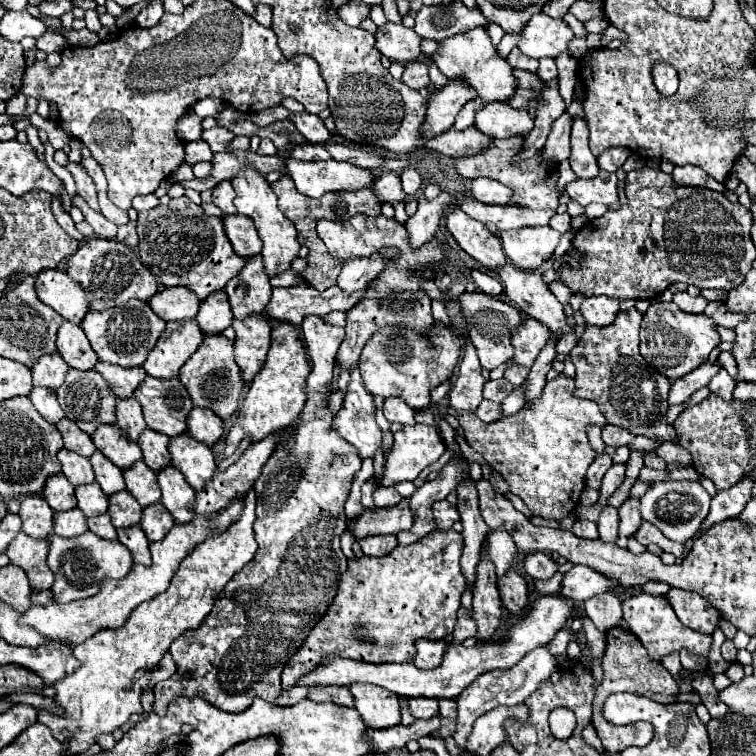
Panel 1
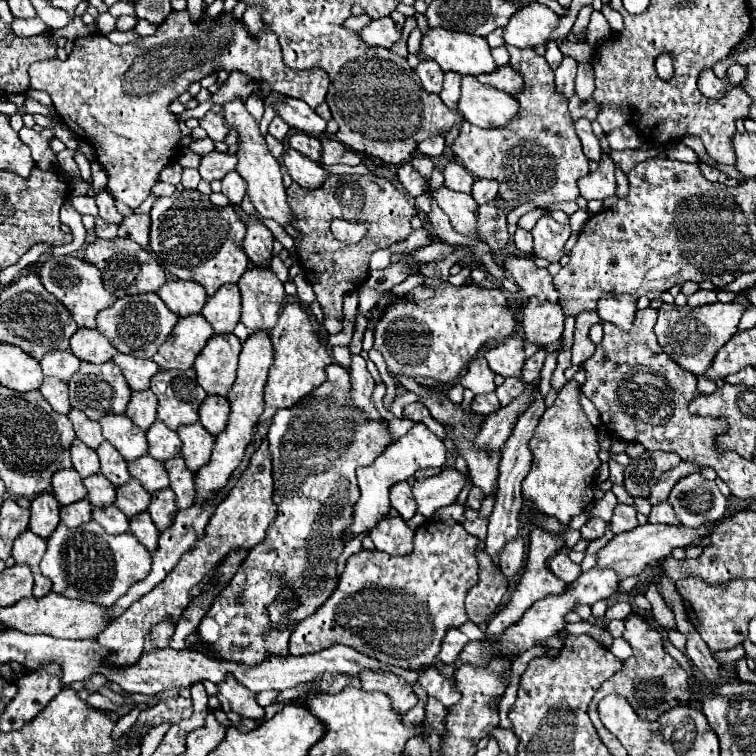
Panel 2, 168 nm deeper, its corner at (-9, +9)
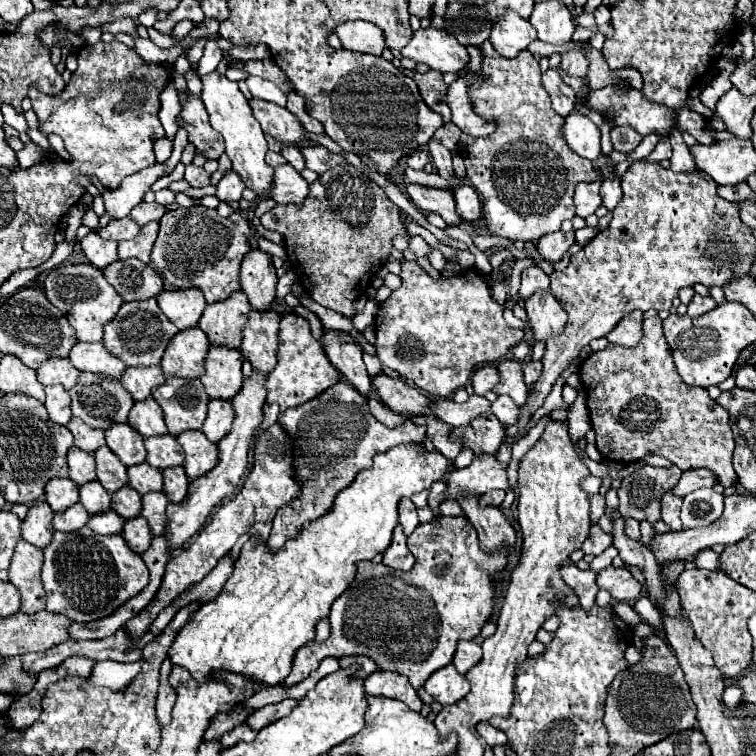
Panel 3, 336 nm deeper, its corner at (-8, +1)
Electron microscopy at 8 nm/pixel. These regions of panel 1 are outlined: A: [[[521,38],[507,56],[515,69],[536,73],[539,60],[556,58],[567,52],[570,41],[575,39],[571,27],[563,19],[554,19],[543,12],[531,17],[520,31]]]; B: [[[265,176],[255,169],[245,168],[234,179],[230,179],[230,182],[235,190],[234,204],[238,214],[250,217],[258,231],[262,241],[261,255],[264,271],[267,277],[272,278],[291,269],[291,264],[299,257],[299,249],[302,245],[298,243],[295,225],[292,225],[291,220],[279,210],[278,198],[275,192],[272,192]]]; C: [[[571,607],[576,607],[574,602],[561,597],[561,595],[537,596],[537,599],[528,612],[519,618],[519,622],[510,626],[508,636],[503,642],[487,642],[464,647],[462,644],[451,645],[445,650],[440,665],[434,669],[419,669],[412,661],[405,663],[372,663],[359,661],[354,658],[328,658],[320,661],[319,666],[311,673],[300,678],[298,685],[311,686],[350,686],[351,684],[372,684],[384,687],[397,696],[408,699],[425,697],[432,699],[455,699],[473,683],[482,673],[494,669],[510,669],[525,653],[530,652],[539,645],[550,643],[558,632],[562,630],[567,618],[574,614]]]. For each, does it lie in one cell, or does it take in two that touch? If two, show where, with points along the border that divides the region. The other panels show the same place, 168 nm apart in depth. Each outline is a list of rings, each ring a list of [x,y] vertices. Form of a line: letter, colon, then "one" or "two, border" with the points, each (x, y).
A: two, border (516, 47), (526, 55), (538, 60)
B: one
C: one

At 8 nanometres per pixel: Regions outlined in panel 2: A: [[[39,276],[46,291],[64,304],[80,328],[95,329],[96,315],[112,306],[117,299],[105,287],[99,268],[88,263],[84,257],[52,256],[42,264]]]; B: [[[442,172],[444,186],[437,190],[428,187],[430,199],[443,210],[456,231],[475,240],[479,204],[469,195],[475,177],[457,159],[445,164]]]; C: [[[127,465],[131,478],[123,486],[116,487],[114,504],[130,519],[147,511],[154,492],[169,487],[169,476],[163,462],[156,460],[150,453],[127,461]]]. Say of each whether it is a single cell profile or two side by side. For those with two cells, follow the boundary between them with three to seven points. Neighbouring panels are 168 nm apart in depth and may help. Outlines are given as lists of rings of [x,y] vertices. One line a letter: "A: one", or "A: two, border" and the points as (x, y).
A: one
B: two, border (444, 186), (446, 185), (450, 189), (468, 194)
C: two, border (131, 477), (133, 476), (151, 494)

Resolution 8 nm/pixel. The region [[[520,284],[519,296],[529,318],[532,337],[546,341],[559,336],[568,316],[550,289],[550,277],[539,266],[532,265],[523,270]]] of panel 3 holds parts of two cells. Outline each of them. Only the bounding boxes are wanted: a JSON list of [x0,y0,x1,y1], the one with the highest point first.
[[520,266,550,300],[522,289,568,341]]

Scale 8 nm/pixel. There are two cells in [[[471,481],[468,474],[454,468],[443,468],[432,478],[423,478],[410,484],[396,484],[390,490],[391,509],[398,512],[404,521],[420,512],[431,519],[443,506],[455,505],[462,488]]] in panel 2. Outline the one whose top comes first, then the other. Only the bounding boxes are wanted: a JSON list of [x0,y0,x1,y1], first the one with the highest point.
[[411,468,471,519],[390,481,417,521]]

